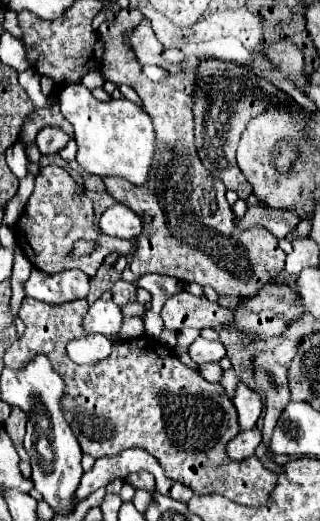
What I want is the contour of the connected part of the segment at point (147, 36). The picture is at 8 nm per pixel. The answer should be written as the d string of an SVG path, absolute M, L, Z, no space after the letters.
M143 18L139 26L135 26L133 30L125 32L123 34L125 42L129 44L129 48L135 52L135 58L139 64L157 64L157 66L163 66L171 72L179 72L179 66L177 64L165 64L161 60L161 42L155 38L153 30L151 30L151 22L149 18Z

